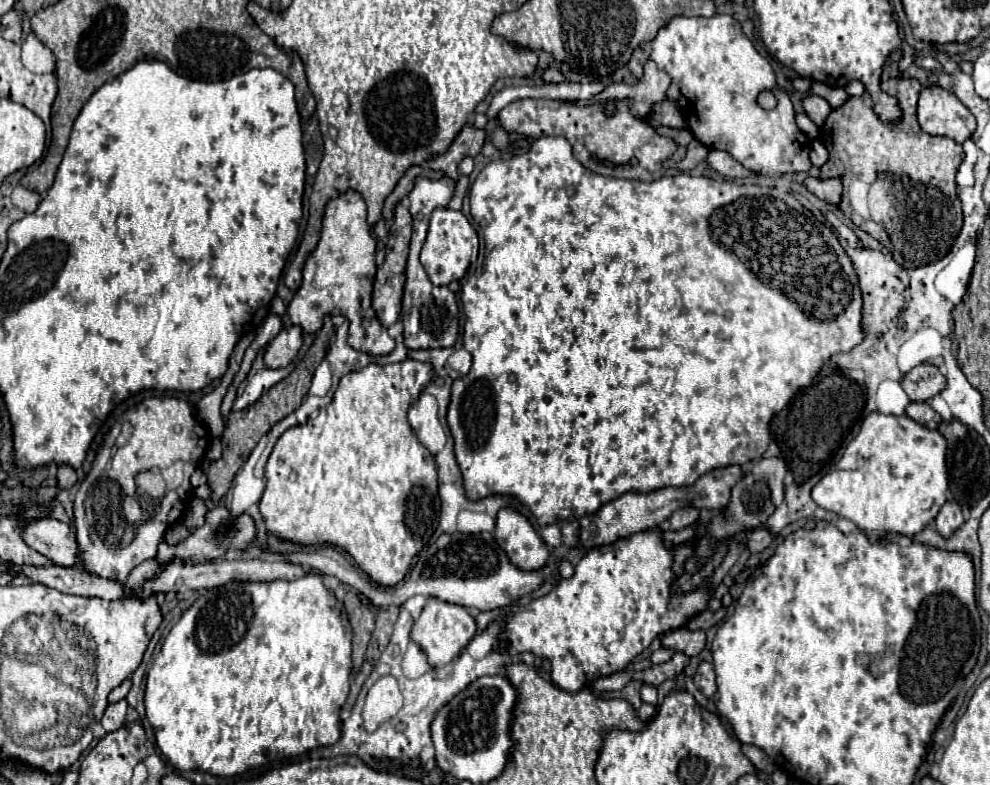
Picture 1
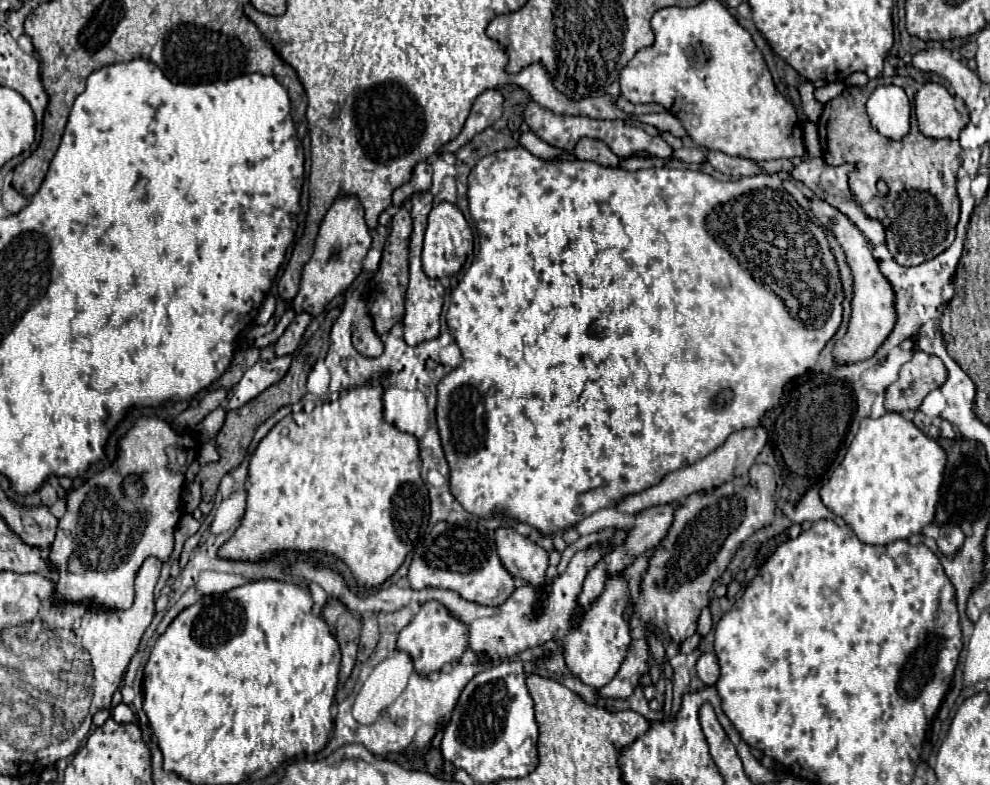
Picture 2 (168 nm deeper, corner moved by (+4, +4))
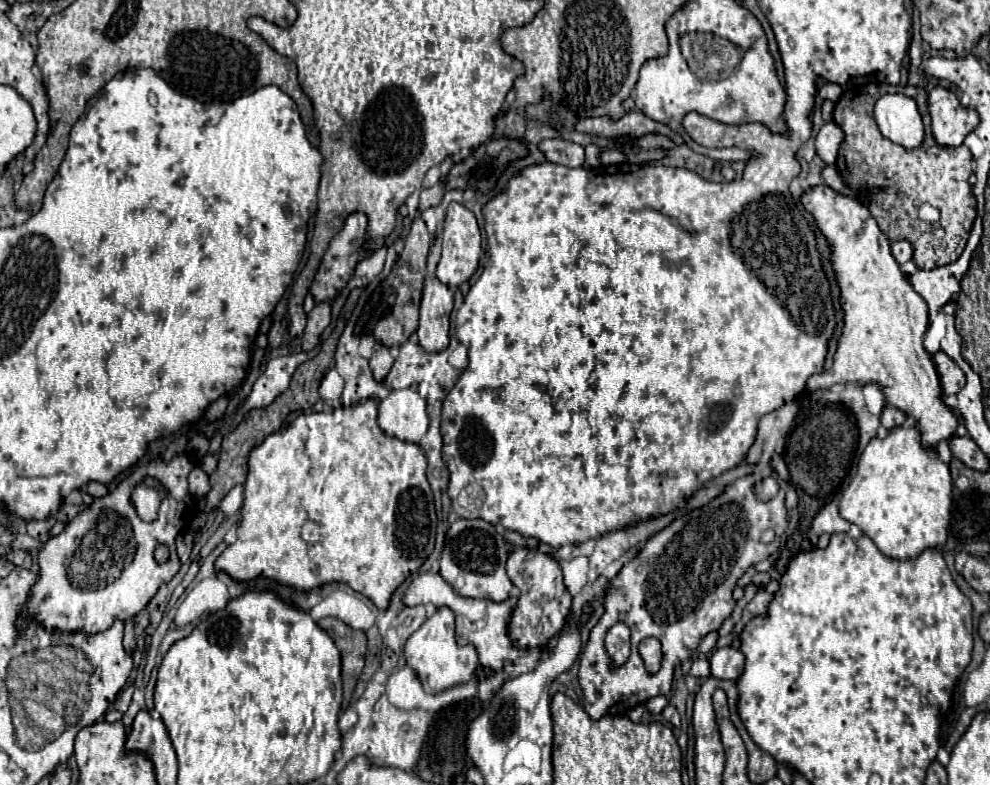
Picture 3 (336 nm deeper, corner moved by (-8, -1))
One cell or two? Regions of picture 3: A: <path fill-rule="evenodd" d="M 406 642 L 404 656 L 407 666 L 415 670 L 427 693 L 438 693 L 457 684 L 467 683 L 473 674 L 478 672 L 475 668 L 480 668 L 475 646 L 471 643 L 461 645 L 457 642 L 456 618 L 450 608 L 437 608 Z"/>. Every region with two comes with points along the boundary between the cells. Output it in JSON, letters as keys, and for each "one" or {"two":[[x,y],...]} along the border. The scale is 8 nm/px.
{"A":"one"}

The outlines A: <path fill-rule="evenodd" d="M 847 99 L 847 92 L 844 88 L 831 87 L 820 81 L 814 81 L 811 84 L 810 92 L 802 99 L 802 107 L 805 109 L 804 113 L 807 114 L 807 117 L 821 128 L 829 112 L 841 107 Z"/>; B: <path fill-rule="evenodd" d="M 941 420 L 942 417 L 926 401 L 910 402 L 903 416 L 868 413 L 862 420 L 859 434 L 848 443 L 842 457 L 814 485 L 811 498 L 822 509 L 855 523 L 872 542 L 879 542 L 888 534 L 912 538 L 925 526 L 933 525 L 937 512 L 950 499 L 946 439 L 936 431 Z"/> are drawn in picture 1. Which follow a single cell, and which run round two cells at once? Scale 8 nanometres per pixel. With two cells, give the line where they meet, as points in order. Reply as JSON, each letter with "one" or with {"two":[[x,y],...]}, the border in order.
{"A":{"two":[[809,93],[820,96],[832,109]]},"B":{"two":[[905,414],[920,422],[935,430]]}}

